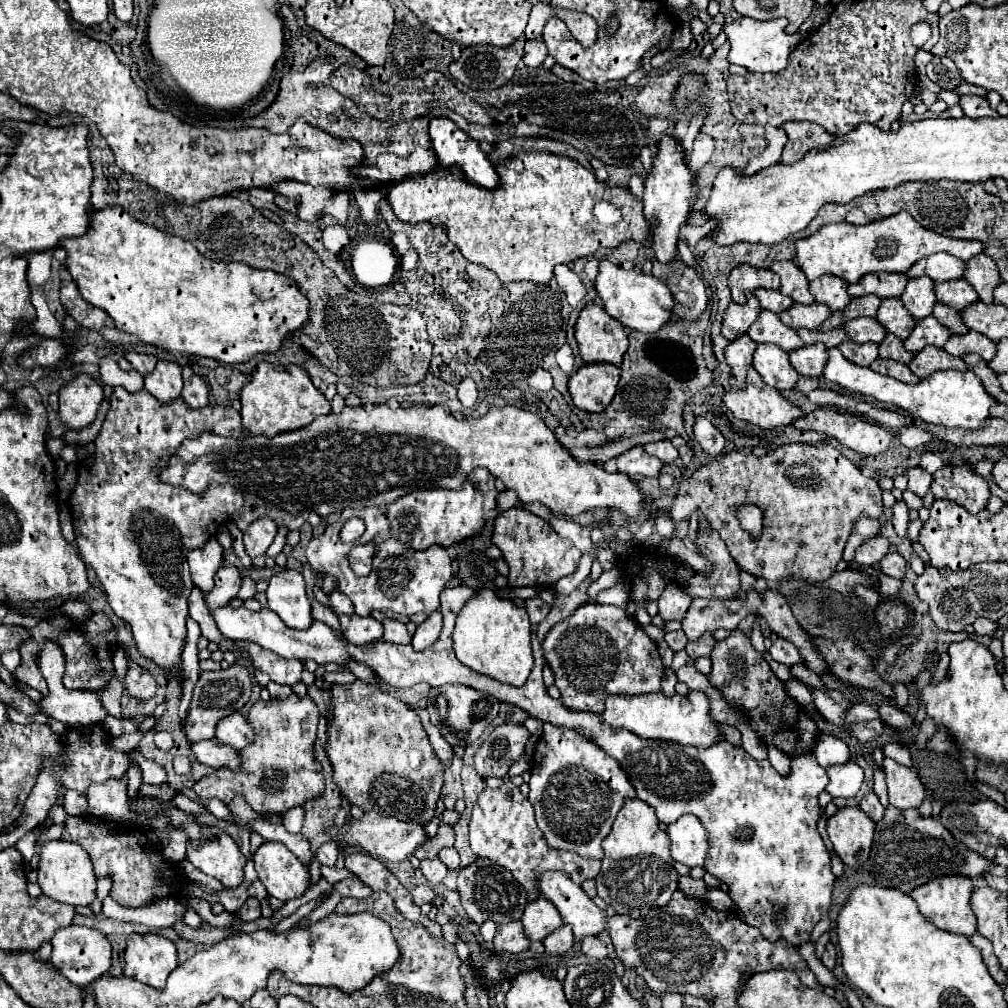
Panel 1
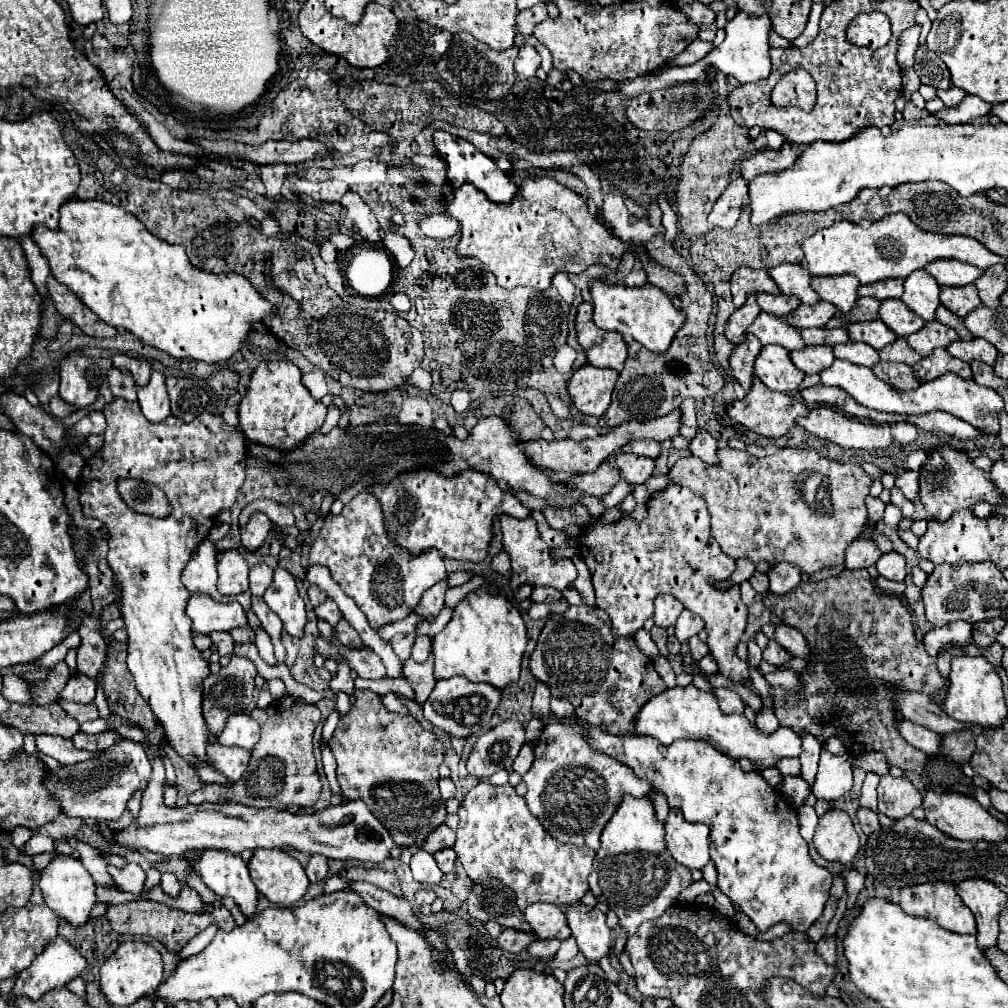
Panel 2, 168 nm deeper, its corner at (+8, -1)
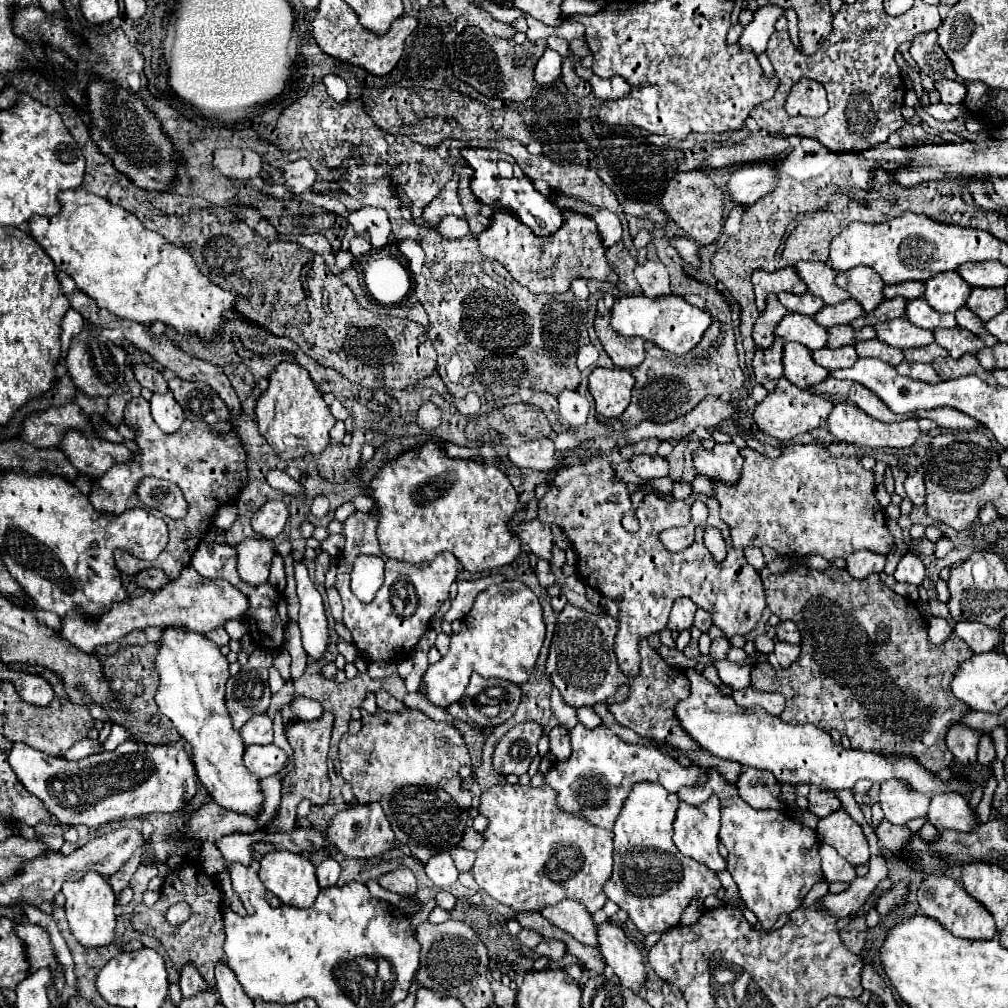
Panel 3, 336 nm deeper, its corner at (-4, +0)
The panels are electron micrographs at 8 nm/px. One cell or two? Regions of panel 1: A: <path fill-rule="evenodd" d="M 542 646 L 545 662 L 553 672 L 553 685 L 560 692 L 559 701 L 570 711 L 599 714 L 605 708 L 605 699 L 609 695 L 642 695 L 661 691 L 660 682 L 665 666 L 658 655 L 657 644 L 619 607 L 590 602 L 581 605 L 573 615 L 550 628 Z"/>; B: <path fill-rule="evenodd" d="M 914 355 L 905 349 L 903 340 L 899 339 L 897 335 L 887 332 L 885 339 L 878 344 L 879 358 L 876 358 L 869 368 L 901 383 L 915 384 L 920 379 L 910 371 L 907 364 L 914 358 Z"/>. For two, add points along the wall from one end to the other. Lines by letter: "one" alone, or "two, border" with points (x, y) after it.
A: one
B: two, border (879, 358), (897, 360), (906, 364)

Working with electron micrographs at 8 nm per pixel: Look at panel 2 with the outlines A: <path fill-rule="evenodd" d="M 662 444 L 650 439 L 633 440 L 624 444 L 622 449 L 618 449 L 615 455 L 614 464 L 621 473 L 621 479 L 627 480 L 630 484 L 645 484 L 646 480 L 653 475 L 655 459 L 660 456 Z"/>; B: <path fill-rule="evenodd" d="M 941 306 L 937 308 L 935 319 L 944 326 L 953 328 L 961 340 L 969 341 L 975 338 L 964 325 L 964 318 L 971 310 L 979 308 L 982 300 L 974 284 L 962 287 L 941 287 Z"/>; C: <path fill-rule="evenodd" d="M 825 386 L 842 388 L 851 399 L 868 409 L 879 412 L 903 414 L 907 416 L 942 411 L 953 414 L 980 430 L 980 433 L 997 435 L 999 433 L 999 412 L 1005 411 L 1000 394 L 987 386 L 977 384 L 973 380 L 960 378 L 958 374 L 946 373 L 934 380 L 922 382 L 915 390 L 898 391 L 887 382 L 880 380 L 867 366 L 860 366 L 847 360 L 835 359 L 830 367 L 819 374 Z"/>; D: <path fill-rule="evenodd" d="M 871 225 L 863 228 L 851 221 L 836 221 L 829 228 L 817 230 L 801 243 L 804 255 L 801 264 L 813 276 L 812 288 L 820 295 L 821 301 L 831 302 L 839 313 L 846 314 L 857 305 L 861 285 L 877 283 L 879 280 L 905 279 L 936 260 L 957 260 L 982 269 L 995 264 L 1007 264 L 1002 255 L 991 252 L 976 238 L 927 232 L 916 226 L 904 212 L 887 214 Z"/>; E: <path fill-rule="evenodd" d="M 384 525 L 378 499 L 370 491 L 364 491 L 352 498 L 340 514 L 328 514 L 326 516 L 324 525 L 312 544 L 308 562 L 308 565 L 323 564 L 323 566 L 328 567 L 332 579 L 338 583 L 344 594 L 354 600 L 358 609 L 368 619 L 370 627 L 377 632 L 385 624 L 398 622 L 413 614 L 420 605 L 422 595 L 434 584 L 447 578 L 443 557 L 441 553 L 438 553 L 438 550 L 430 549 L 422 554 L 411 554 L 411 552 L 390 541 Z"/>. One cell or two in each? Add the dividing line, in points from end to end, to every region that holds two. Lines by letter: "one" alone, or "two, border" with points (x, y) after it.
A: two, border (617, 453), (630, 452), (654, 459)
B: two, border (941, 305), (947, 307), (963, 319)
C: one
D: two, border (813, 277), (850, 273), (858, 280), (860, 285)
E: one

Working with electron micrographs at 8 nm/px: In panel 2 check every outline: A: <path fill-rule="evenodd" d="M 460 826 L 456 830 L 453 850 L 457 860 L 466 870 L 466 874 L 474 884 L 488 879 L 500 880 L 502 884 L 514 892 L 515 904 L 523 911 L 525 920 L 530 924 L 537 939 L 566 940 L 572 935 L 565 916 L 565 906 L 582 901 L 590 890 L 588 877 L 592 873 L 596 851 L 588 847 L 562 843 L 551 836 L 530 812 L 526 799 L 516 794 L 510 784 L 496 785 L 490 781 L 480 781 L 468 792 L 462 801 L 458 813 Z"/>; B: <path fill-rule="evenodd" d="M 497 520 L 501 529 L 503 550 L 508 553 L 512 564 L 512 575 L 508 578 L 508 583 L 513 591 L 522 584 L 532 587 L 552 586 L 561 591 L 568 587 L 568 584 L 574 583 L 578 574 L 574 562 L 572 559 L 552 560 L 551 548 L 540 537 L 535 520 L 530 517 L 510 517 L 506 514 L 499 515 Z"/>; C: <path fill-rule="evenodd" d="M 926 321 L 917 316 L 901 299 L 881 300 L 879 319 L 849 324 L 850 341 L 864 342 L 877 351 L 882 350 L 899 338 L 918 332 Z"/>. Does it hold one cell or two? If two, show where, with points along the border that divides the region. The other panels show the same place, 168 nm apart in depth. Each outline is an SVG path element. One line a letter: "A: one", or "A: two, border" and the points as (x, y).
A: two, border (563, 908), (547, 901), (539, 901), (530, 903), (523, 911)
B: one
C: two, border (879, 318), (889, 327), (899, 337)

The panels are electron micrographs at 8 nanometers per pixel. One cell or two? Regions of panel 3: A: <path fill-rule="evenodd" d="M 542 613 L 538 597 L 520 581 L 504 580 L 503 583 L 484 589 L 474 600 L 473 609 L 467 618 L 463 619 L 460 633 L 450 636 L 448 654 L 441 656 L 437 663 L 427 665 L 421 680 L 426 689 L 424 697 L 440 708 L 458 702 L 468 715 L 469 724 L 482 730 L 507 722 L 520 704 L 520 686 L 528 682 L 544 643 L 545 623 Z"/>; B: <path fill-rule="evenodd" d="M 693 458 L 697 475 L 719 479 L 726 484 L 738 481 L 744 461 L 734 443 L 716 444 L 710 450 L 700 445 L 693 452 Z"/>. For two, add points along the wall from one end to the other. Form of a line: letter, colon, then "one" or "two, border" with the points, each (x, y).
A: two, border (519, 686), (504, 678), (485, 677), (473, 672), (462, 695), (456, 701)
B: one

